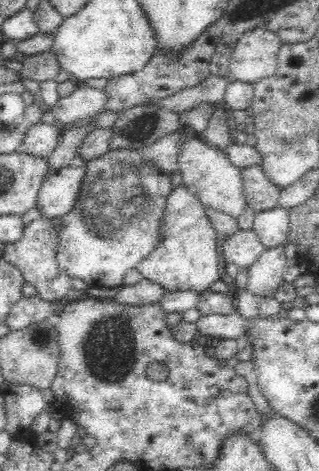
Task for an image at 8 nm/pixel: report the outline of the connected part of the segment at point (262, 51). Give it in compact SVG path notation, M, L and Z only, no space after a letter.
M257 27L244 32L236 40L230 60L233 80L256 83L276 70L277 54L282 40L278 34Z

